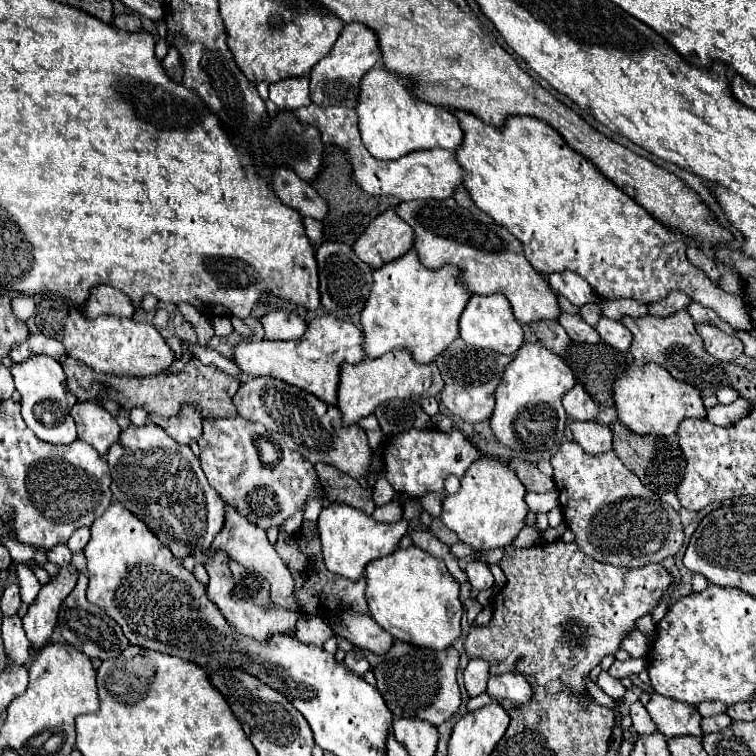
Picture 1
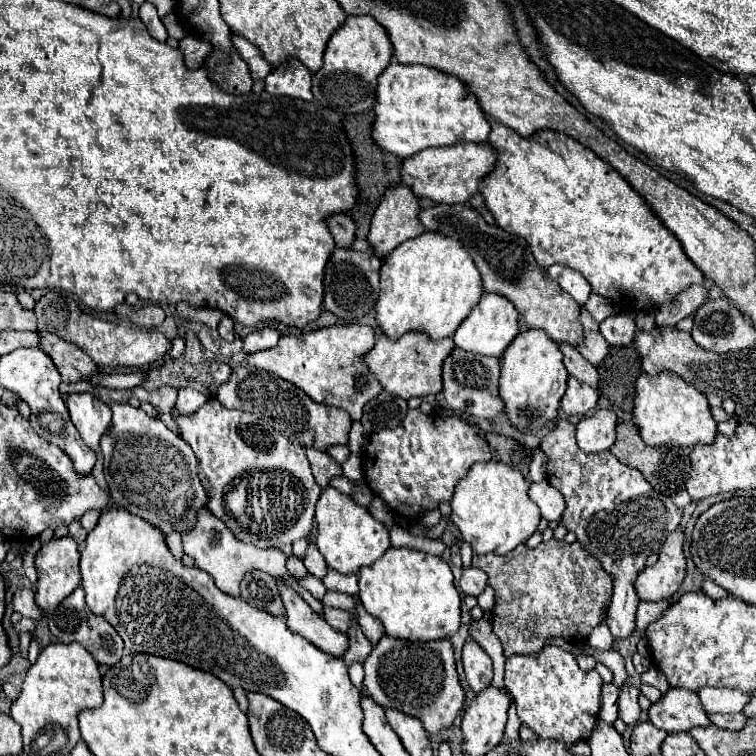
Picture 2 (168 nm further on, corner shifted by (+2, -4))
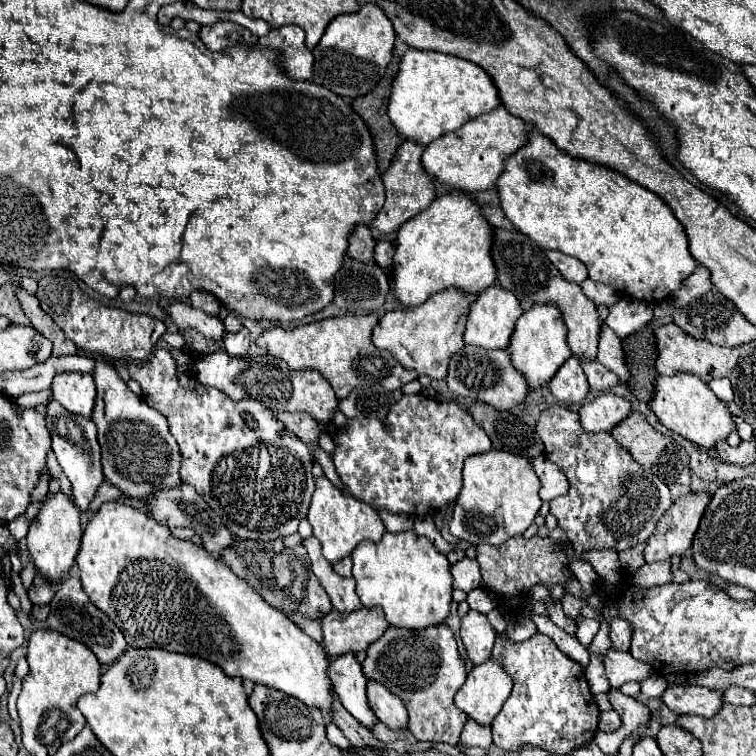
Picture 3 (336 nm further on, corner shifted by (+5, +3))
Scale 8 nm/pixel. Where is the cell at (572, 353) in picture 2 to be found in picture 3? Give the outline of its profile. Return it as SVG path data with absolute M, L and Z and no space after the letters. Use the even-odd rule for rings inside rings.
M577 357L577 359L579 359L579 363L581 363L581 367L587 375L587 381L589 381L591 389L607 391L607 389L611 389L613 385L619 383L619 377L613 371L605 369L599 361L589 361L589 359L581 359L581 357Z

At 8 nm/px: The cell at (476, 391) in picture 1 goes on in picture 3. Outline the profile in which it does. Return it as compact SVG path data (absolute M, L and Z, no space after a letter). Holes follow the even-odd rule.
M463 345L463 349L449 359L447 385L451 393L487 403L499 411L511 409L513 405L521 403L529 393L523 375L511 367L507 351L487 351L483 347L473 347L473 345Z

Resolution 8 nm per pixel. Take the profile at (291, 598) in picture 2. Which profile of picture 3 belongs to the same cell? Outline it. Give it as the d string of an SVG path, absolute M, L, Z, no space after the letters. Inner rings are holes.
M361 607L353 613L329 611L317 619L323 627L323 647L329 657L367 651L371 643L375 643L389 623L381 607Z

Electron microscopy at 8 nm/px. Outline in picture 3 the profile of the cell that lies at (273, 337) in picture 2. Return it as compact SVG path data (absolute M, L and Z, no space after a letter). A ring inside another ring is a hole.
M241 327L237 333L227 333L225 339L225 349L229 355L235 355L235 357L243 357L247 351L249 351L249 329L247 327Z

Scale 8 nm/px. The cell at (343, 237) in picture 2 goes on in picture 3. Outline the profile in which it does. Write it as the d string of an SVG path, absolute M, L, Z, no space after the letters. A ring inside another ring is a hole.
M357 225L353 227L351 235L349 235L349 247L347 253L353 259L365 261L365 263L373 263L373 235L369 231L369 227L365 225Z

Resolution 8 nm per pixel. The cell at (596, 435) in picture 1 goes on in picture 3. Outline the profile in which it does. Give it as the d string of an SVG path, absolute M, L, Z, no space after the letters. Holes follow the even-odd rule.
M603 393L595 401L579 409L579 419L585 431L599 433L599 431L611 431L629 413L631 405L627 399L613 393Z

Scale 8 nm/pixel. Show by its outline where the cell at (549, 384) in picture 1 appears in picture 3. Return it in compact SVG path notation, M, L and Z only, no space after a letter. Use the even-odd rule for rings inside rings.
M533 305L517 319L507 351L511 355L513 367L521 371L521 375L525 375L525 381L529 383L531 391L547 387L549 379L553 379L565 359L571 357L571 349L565 343L565 325L561 319L561 311L555 305Z

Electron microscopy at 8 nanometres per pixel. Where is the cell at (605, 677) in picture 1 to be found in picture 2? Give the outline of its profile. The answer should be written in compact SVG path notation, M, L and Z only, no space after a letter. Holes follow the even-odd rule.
M544 646L536 656L512 654L506 658L504 684L514 698L520 724L532 728L540 738L576 744L588 740L598 724L600 674L596 670L582 672L574 656L558 646Z

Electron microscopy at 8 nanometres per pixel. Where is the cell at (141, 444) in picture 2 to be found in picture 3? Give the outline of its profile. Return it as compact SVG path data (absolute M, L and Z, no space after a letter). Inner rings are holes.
M97 359L93 379L97 385L97 403L91 421L97 425L105 479L135 499L143 499L153 487L179 487L183 483L179 477L181 451L169 433L167 419L131 393L109 363Z

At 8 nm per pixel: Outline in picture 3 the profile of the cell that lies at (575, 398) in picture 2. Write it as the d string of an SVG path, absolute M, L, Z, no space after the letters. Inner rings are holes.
M569 357L549 383L549 391L565 405L575 405L589 393L587 377L575 357Z

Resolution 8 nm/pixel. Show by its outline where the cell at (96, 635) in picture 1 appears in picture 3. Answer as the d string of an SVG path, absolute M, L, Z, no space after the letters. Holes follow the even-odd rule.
M65 577L61 587L55 589L55 597L53 601L49 603L51 607L51 613L47 617L47 625L53 629L53 631L59 631L71 639L77 639L79 643L87 645L99 659L99 663L105 663L105 665L111 665L117 657L121 657L125 653L125 639L121 635L121 631L117 629L117 625L103 613L99 611L91 601L89 597L85 595L83 587L81 587L81 581L79 577Z

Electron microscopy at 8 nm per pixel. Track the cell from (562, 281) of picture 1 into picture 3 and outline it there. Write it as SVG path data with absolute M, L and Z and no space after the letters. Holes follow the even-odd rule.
M547 251L547 259L561 271L561 275L563 275L565 281L581 285L583 279L587 277L587 269L575 257L569 257L569 255L557 253L557 251Z

